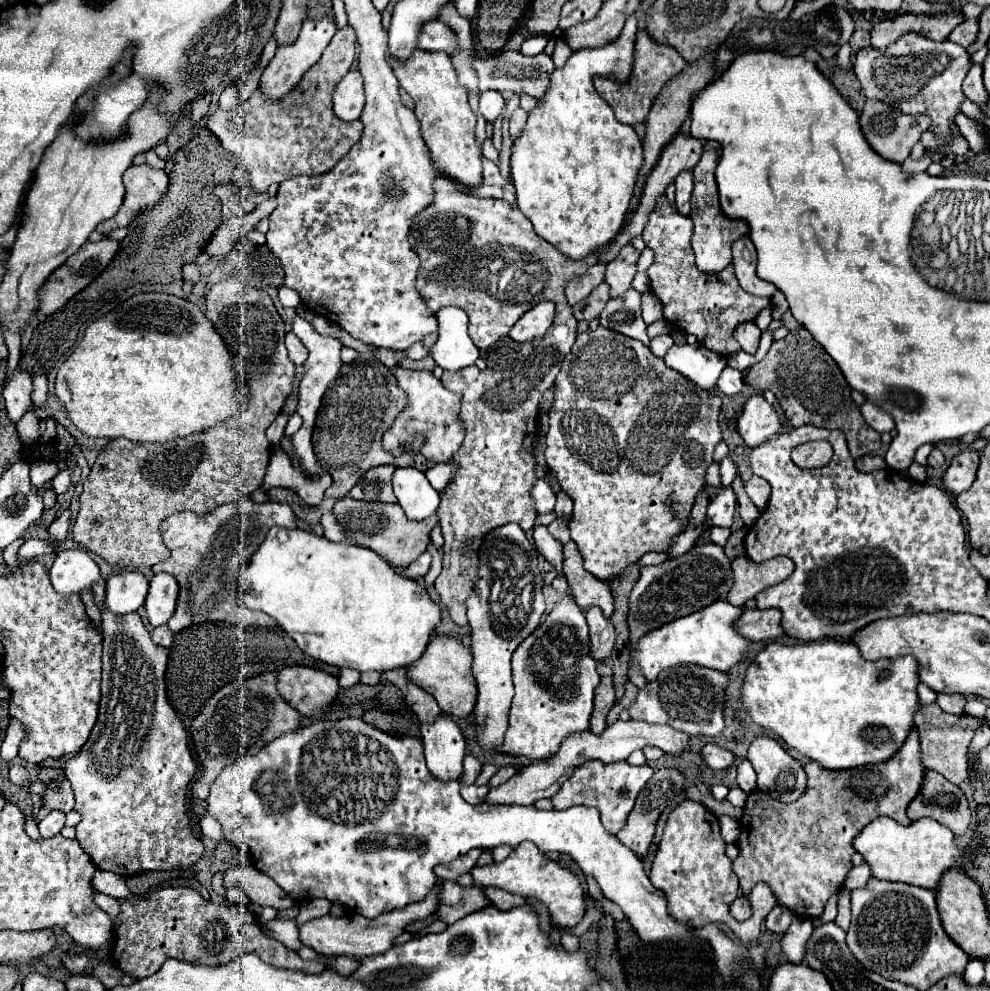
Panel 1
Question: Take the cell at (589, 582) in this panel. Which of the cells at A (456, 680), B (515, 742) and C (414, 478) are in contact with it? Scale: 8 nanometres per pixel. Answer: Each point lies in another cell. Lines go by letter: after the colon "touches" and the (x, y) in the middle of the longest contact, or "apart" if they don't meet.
A: apart
B: touches (575, 601)
C: apart

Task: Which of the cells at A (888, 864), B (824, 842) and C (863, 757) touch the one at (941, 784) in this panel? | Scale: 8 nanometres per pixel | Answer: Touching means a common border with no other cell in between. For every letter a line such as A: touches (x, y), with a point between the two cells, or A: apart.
A: touches (938, 823)
B: touches (916, 796)
C: apart

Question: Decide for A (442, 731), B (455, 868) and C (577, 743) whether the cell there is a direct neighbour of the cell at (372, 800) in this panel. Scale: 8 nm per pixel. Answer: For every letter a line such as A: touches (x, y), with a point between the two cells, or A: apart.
A: touches (428, 766)
B: touches (452, 860)
C: touches (507, 805)

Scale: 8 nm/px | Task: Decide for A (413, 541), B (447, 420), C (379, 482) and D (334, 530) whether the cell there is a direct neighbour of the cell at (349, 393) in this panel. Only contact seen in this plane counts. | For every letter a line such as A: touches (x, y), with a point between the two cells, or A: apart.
A: touches (336, 500)
B: touches (396, 416)
C: touches (366, 471)
D: touches (323, 514)

